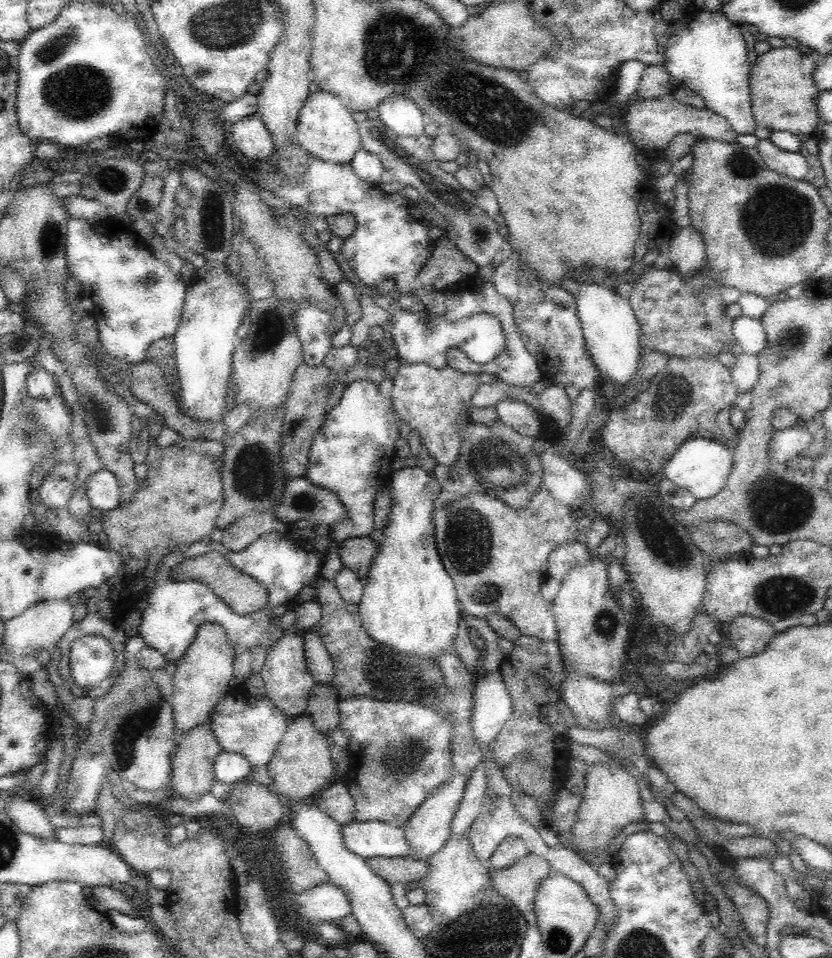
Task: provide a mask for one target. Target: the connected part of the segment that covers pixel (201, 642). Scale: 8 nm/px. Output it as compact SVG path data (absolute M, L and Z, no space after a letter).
M204 623L198 627L192 644L172 666L170 703L176 735L182 736L184 731L190 731L200 724L210 724L212 709L232 690L228 682L233 678L235 658L236 651L221 624Z

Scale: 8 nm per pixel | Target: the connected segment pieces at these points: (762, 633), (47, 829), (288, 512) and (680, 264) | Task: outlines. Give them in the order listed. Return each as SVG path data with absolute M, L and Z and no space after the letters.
M738 614L729 627L729 644L739 652L739 658L764 652L776 631L770 622L749 614Z
M31 796L17 799L11 797L5 804L5 814L18 826L20 832L40 839L56 839L57 830L50 823L40 800Z
M305 476L294 477L285 480L284 492L282 492L282 496L280 496L273 514L275 514L277 520L284 521L285 523L311 523L313 527L323 524L331 529L336 522L342 520L344 505L340 503L340 499L332 491L317 487Z
M691 225L680 227L678 234L670 237L666 249L672 266L684 277L695 276L706 264L703 236Z

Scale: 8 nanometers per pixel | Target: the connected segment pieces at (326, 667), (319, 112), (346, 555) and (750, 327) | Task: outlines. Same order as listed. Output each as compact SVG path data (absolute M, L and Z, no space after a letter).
M310 630L303 637L308 672L314 677L315 683L332 683L335 666L319 633Z
M320 90L310 95L300 109L296 128L291 142L302 147L312 158L344 164L350 163L360 150L361 134L358 124L352 119L352 113L338 95Z
M371 536L347 538L339 544L340 559L346 568L350 568L365 580L378 548L377 539Z
M736 315L733 322L734 339L744 353L757 356L761 350L764 350L767 337L761 319Z

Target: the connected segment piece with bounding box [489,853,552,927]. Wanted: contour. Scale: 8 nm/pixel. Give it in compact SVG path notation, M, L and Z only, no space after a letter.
M528 853L508 868L490 868L489 875L498 895L509 898L529 926L536 927L534 901L540 884L544 884L544 880L552 876L551 864L541 856Z

